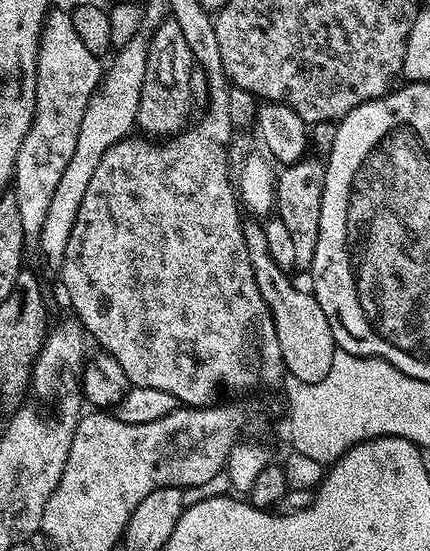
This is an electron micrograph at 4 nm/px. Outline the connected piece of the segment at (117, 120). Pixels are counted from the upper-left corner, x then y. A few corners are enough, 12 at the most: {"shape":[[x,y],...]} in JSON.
{"shape":[[139,31],[89,101],[74,154],[40,224],[50,268],[90,178],[135,128],[152,35]]}

